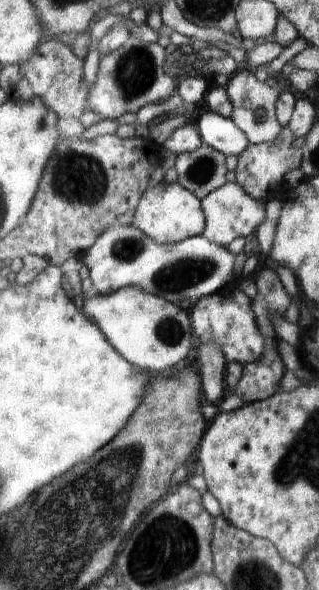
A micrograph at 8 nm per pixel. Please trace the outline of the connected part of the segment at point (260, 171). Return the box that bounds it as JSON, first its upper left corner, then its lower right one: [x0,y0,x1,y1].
[235,125,302,201]

